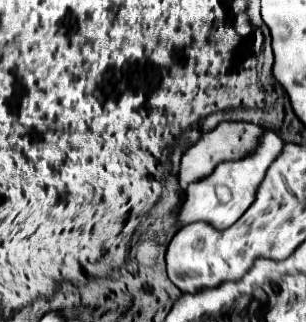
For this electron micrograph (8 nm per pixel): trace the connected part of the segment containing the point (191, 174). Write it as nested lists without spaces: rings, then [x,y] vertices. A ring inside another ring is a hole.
[[[219,123],[213,131],[203,133],[201,139],[195,145],[191,145],[181,157],[181,167],[179,167],[179,175],[177,175],[179,189],[185,191],[189,183],[195,183],[195,181],[211,175],[211,171],[221,161],[237,161],[241,157],[251,155],[261,137],[263,137],[263,127],[253,125],[253,123]]]

